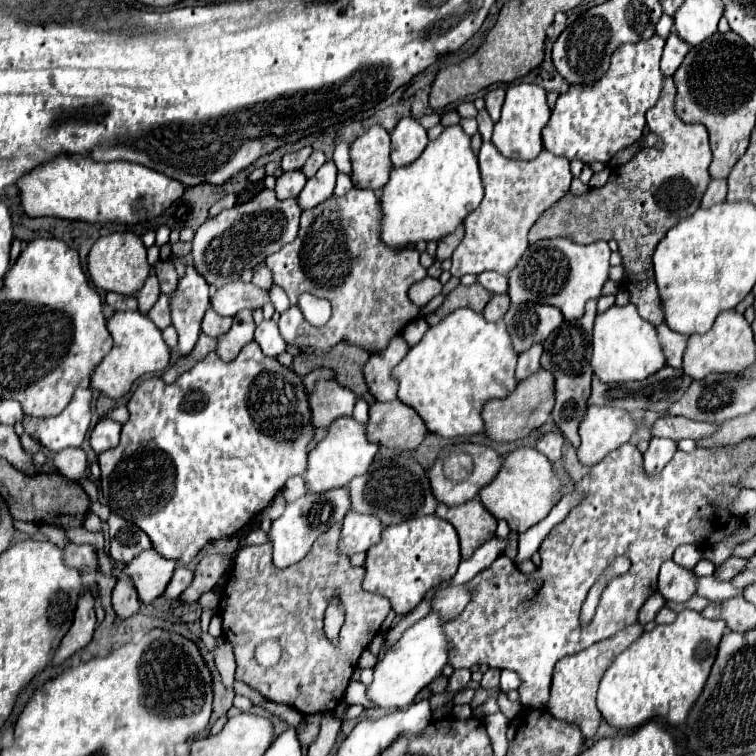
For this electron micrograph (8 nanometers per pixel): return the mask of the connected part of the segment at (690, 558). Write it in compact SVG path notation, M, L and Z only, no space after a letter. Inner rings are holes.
M694 544L680 546L680 548L674 552L674 562L676 562L678 566L682 566L682 568L688 568L688 570L692 570L692 568L698 564L700 558L702 558L702 552L700 552L700 548L694 546Z

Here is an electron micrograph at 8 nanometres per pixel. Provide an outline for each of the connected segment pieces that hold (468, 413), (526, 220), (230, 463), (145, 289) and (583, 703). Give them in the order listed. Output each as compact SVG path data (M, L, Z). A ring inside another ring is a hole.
M458 308L430 328L394 368L400 382L398 398L412 406L426 428L442 438L484 432L480 412L488 400L506 398L518 386L514 378L518 354L512 348L504 322L486 322L480 312Z
M484 142L478 152L478 160L484 200L464 220L466 236L454 250L450 268L452 276L456 278L464 274L480 274L484 270L510 274L528 248L528 230L532 224L546 208L550 208L570 190L572 182L570 162L566 158L556 158L548 150L542 150L538 158L530 162L522 162L504 158L492 142Z
M250 342L248 346L244 346L242 352L238 354L238 358L234 358L232 362L224 362L224 360L220 360L220 356L216 352L210 352L202 362L198 362L192 370L182 374L170 386L164 384L162 378L148 378L148 380L140 382L140 386L128 400L128 410L130 410L130 418L122 426L120 444L98 456L100 470L102 470L100 486L102 486L102 494L104 494L110 510L128 522L134 522L142 532L146 532L152 542L152 548L164 558L172 558L172 560L188 564L208 542L238 534L244 526L248 526L262 512L262 508L266 508L272 502L272 498L282 490L282 486L286 484L286 480L290 476L304 474L306 466L308 466L308 444L314 438L314 426L312 426L312 412L310 412L308 394L302 384L302 378L298 374L294 374L290 368L282 366L278 360L266 358L256 342ZM264 406L266 408L274 406L274 410L264 410L264 414L260 418L260 410Z
M150 274L144 282L144 286L138 290L136 298L138 298L138 304L140 304L140 312L142 314L148 314L148 310L156 304L160 296L160 284L158 284L158 278L156 274Z
M636 622L634 626L626 626L624 630L620 630L618 634L592 644L590 648L572 654L572 656L564 656L556 668L554 668L554 678L552 678L552 694L550 694L550 702L548 702L548 710L550 714L554 714L560 720L566 722L576 722L582 730L582 734L586 738L592 738L600 726L600 712L596 708L596 692L598 692L598 684L600 678L604 676L604 672L608 670L608 666L612 664L612 660L624 652L632 642L636 642L640 636L644 634L644 626L640 622Z

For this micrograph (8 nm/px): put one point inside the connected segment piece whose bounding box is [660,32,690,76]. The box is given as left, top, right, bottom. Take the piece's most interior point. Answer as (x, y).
(675, 50)

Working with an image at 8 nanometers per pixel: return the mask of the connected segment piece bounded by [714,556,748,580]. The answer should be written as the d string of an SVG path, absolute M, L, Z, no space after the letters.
M732 556L732 558L728 558L720 568L716 568L716 576L720 578L720 580L730 580L730 578L734 578L736 574L740 574L742 570L746 570L746 558L736 558L736 556Z

